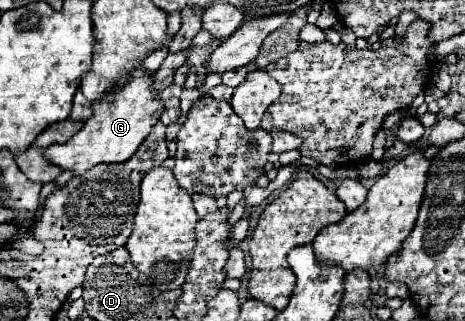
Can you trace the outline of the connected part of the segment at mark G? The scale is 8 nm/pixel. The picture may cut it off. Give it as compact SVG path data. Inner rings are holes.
M142 64L128 74L128 82L120 90L106 92L106 96L94 102L94 106L98 108L76 136L72 136L66 144L54 144L44 152L44 156L52 164L64 170L72 170L76 176L84 174L100 162L126 162L146 140L152 126L160 120L164 112L164 102L160 94L152 92L152 72L146 72Z

